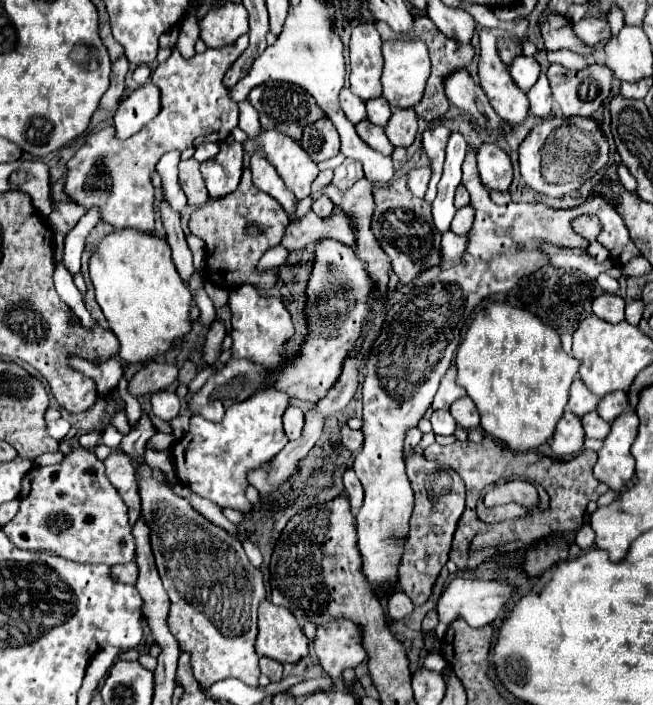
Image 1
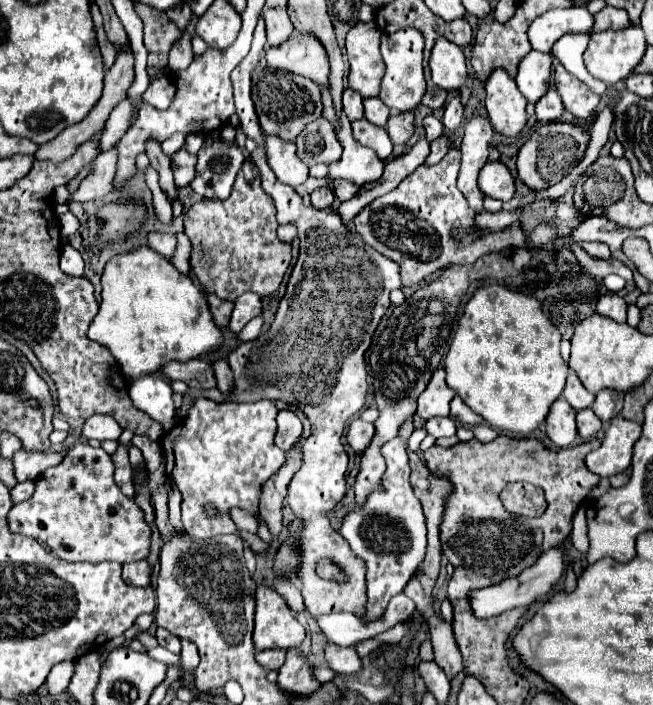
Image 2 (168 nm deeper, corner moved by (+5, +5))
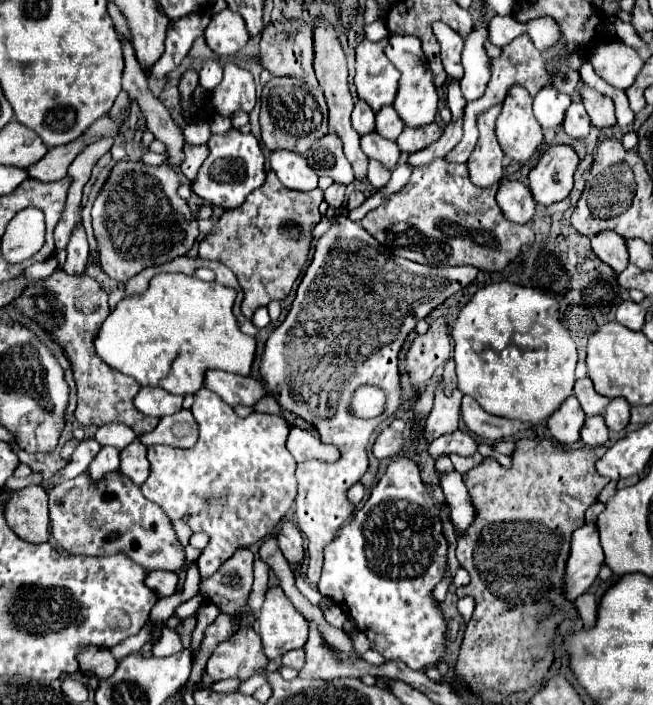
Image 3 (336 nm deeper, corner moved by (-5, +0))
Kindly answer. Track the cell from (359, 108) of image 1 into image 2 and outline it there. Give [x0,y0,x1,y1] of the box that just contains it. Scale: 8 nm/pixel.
[343,88,363,122]

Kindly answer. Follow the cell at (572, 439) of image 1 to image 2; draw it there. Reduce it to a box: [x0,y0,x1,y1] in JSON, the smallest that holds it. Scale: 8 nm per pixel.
[545,398,577,448]

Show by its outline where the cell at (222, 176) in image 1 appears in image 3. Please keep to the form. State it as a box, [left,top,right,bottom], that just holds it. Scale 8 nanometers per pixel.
[193,129,265,209]

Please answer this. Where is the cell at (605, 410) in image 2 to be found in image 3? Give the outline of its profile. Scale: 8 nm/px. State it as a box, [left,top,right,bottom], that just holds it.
[605,399,631,433]

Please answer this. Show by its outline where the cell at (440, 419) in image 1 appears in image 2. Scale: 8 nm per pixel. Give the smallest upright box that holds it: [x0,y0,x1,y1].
[425,416,455,438]

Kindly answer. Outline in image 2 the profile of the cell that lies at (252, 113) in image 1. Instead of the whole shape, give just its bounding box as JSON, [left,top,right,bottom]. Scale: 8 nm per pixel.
[225,16,401,622]

